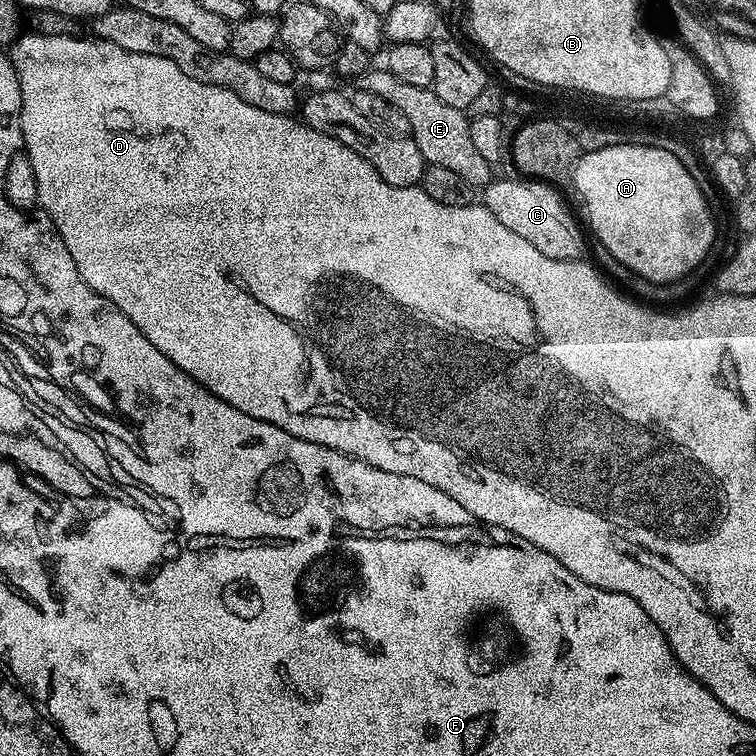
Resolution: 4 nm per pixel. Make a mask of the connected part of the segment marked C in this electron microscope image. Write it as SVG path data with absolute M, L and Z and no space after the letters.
M493 179L483 189L483 192L485 191L484 200L482 199L483 207L488 208L490 214L494 214L494 218L498 218L502 226L506 226L506 230L514 230L514 234L526 238L526 242L530 242L534 250L542 250L546 258L581 259L585 255L583 253L585 229L582 224L580 229L579 222L572 217L571 210L564 205L564 200L560 197L563 195L557 189L541 184L538 180L519 179Z

